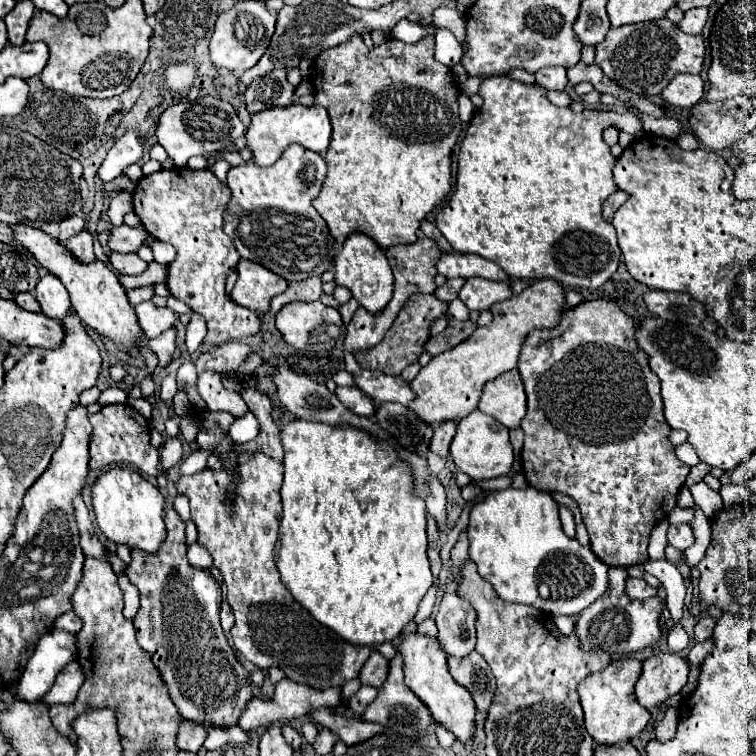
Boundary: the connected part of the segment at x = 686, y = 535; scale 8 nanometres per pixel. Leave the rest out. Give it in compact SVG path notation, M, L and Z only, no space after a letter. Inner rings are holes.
M680 524L680 526L670 526L668 528L668 542L684 552L688 546L694 544L694 532L692 532L692 526L690 524Z

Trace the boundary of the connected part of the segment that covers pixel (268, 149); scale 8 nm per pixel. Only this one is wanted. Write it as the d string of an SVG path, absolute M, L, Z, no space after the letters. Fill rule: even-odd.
M290 104L284 108L276 106L276 108L268 108L266 112L252 114L252 122L246 130L246 138L248 138L248 148L252 150L254 162L260 166L272 166L290 144L300 144L308 150L324 154L330 144L330 132L332 128L330 128L326 108Z

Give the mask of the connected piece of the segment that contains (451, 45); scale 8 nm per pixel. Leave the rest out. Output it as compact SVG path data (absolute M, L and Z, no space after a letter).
M436 26L434 38L436 38L436 60L440 64L452 66L462 58L462 46L448 28Z

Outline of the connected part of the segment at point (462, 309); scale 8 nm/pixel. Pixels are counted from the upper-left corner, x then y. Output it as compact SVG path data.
M458 298L448 304L448 312L450 312L454 318L458 318L458 320L468 320L468 308L466 308Z

